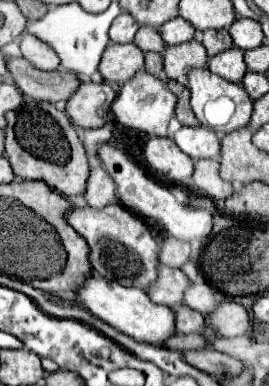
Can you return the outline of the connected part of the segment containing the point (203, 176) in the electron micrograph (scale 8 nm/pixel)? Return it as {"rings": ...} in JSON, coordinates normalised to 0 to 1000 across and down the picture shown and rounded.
{"rings":[[[729,415],[721,420],[721,482],[788,518],[840,518],[870,487],[855,472],[818,461],[810,415]]]}

